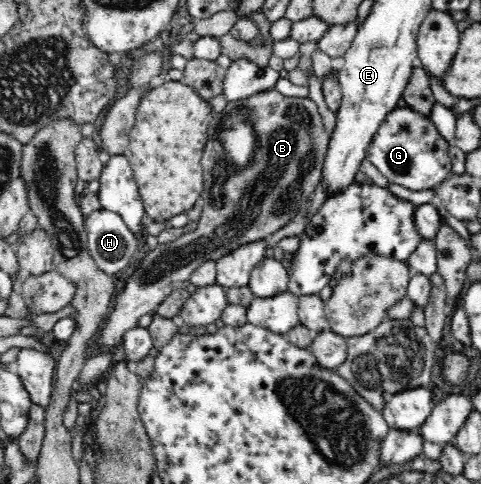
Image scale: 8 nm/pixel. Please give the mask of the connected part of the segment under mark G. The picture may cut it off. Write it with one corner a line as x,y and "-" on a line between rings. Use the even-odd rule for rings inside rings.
397,106
378,127
365,159
373,163
389,183
397,183
412,191
422,191
434,189
453,173
448,147
448,142
440,136
430,118
408,106

